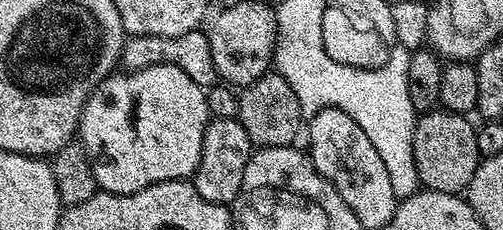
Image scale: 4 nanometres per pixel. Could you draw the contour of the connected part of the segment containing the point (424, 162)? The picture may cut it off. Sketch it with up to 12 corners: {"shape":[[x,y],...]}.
{"shape":[[466,115],[417,116],[412,137],[425,190],[465,192],[478,168]]}

